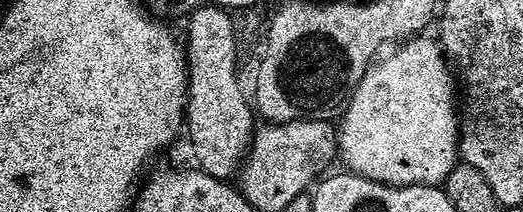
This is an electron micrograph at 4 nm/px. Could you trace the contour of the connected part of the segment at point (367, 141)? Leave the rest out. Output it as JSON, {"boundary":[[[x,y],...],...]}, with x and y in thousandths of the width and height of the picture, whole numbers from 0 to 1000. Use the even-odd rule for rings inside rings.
{"boundary":[[[815,165],[786,170],[755,226],[763,226],[755,250],[725,264],[669,443],[652,538],[654,575],[642,590],[642,722],[667,811],[736,873],[843,877],[878,755],[880,533],[874,509],[868,519],[872,363],[843,208],[828,170],[807,170]]]}

